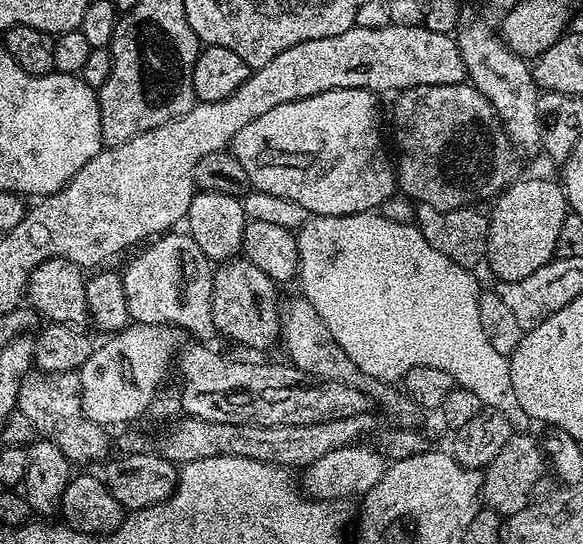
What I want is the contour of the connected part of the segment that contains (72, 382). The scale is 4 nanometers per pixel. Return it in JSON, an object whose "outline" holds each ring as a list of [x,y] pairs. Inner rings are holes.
{"outline":[[[31,370],[20,382],[17,411],[29,418],[41,439],[56,442],[70,459],[71,465],[90,464],[106,452],[107,429],[93,424],[82,409],[82,377],[77,371],[39,372]]]}

